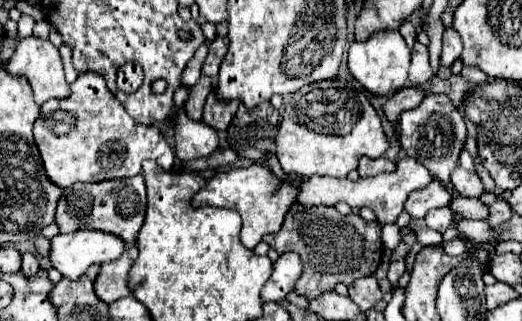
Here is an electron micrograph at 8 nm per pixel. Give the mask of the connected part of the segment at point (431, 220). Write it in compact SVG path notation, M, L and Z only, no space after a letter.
M437 208L437 210L431 210L431 212L425 216L425 222L427 222L429 228L443 232L443 230L447 230L449 224L453 222L453 214L451 214L451 210L447 210L447 208Z

